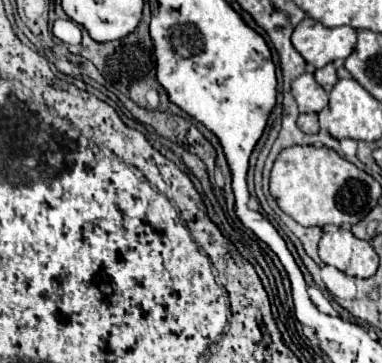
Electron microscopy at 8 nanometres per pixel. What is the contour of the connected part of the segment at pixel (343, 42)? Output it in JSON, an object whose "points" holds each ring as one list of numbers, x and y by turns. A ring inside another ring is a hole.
{"points":[[306,16,292,34,292,46,302,58,316,68,338,58,348,58,356,46,356,30,352,26,326,28,318,20]]}

